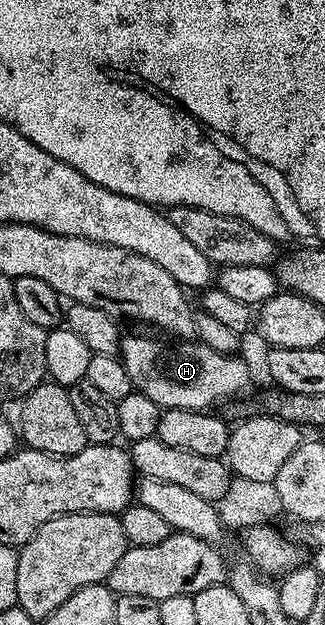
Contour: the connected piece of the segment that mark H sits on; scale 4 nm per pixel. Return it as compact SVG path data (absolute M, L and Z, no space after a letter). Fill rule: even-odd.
M124 334L119 341L119 355L129 373L132 388L145 393L145 397L149 397L149 401L153 401L160 409L176 407L205 411L214 408L214 403L223 403L226 399L241 394L251 383L251 371L247 368L246 361L239 359L238 354L222 355L217 353L217 349L209 349L209 345L198 341L171 341L166 347L161 340L150 339L147 335Z

